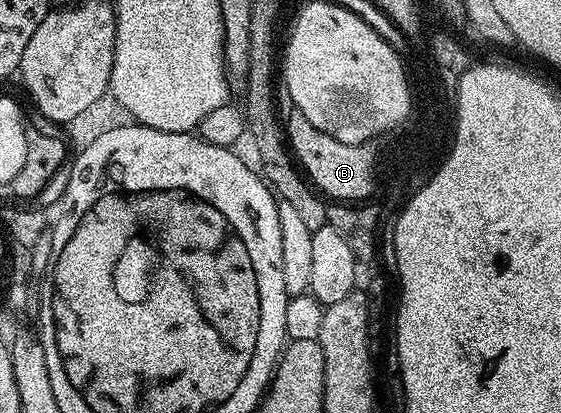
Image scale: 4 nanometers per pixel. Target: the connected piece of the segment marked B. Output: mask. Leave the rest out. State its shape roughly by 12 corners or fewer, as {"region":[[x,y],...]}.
{"region":[[293,110],[287,147],[333,202],[368,201],[371,150],[339,142]]}

